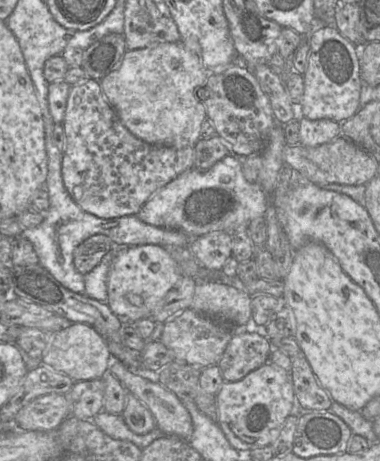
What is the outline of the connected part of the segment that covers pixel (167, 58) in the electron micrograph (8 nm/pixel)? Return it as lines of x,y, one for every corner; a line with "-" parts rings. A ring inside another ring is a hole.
178,41
126,50
116,67
99,82
104,97
130,133
150,145
179,149
193,147
200,139
202,123
207,119
203,90
208,75
209,72
203,67
200,55
188,49
183,42

